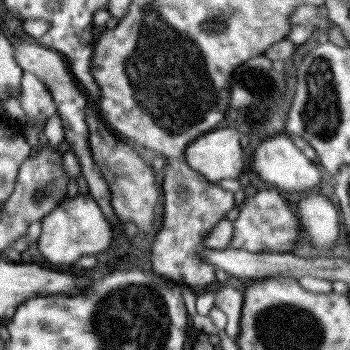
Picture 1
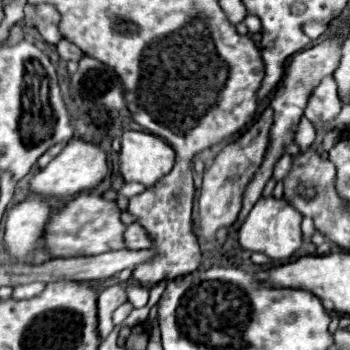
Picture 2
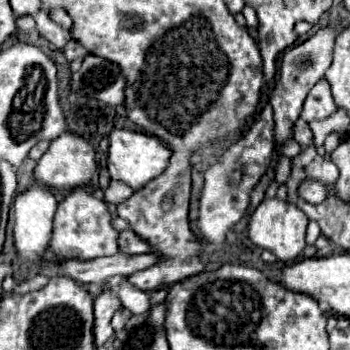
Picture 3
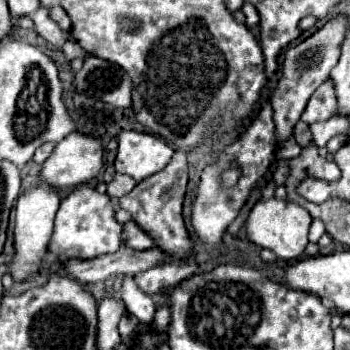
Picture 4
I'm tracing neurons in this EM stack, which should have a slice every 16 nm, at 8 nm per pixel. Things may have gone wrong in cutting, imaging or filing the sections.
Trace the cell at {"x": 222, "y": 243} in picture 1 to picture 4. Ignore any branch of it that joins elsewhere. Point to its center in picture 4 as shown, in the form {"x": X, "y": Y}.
{"x": 134, "y": 238}

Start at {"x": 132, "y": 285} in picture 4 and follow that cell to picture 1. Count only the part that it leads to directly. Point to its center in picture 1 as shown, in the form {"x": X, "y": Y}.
{"x": 203, "y": 304}

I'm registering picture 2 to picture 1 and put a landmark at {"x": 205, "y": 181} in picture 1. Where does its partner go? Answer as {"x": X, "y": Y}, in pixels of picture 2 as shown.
{"x": 157, "y": 186}

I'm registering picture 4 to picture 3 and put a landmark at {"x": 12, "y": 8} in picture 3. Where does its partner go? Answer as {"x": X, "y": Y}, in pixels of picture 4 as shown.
{"x": 9, "y": 7}

